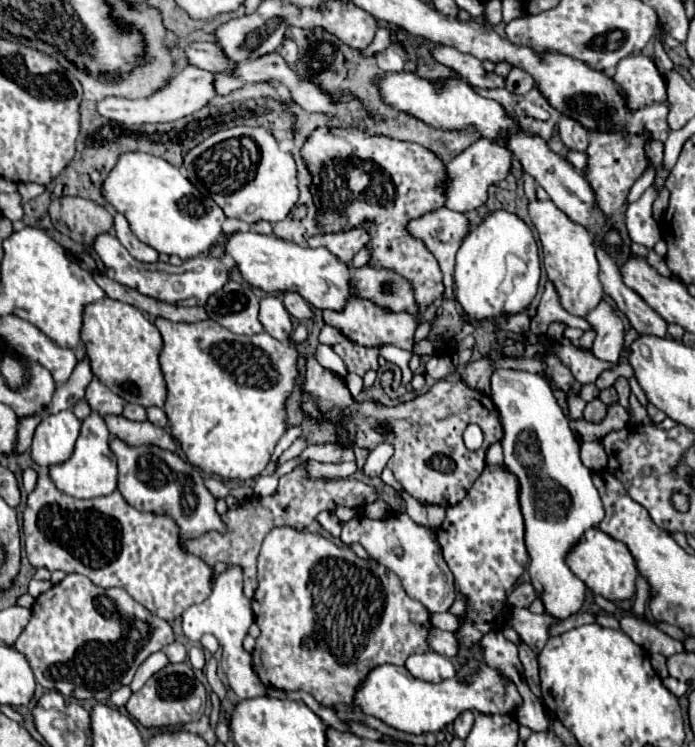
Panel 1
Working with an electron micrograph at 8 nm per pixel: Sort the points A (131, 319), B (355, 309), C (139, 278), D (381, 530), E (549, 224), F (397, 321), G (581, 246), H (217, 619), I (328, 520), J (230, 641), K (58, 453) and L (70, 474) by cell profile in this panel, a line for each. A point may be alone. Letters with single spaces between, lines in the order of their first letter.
A
B F
C
D
E G
H J
I
K
L

